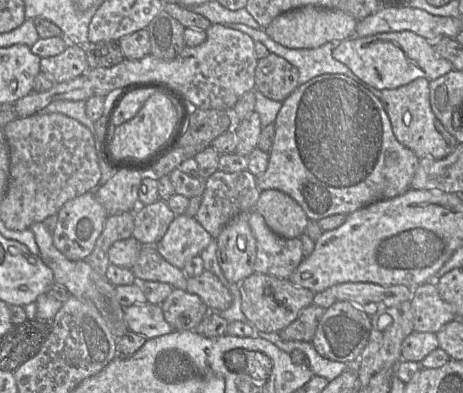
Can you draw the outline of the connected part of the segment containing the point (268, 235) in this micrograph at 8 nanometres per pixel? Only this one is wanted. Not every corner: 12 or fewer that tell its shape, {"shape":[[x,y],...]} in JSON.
{"shape":[[255,210],[254,272],[289,279],[304,259],[300,238],[277,235]]}

